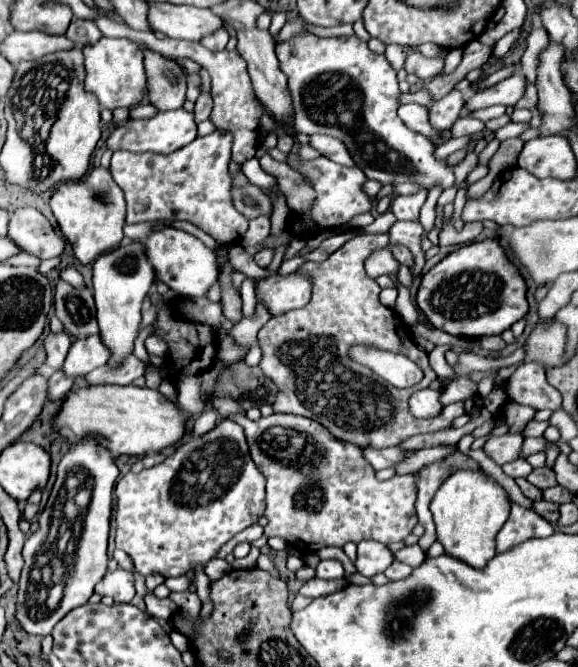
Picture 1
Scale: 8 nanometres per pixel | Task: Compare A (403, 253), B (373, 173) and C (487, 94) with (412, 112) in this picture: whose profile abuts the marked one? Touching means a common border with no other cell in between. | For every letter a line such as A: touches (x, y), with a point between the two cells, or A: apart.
A: apart
B: touches (410, 127)
C: apart

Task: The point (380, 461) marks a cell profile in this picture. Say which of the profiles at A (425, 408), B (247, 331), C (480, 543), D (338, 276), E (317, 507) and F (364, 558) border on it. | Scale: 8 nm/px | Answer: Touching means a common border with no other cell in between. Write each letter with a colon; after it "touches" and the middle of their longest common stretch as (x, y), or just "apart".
A: apart
B: apart
C: apart
D: touches (380, 448)
E: touches (367, 460)
F: apart

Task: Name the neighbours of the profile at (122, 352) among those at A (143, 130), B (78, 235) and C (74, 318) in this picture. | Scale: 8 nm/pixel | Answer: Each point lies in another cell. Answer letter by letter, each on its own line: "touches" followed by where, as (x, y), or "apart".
A: apart
B: touches (106, 253)
C: touches (96, 310)

